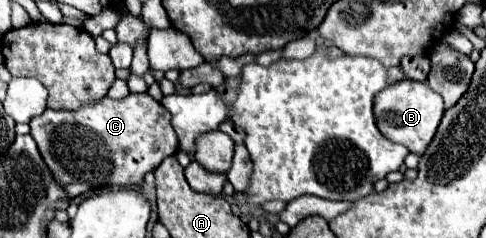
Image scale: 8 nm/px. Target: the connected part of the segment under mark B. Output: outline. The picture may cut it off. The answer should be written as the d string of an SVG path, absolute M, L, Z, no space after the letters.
M411 79L397 81L391 87L379 91L375 95L375 103L373 103L373 113L377 119L379 131L389 141L401 143L411 153L417 153L417 155L423 155L423 151L431 143L431 139L439 127L439 119L443 117L443 111L445 111L443 97L439 93L431 91L431 87L427 83L419 83L419 81L411 81Z

